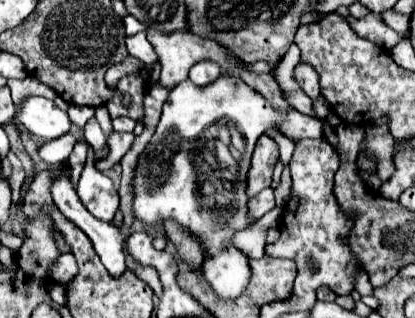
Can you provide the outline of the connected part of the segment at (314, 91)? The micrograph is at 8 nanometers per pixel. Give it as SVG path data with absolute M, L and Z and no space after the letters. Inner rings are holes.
M307 64L295 66L295 80L299 82L299 86L303 88L303 92L307 92L307 96L311 100L317 100L317 96L321 94L319 92L319 80L317 80L315 74L317 72L311 66L307 66Z

